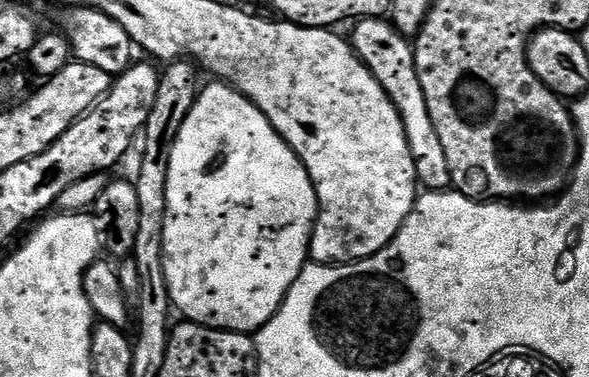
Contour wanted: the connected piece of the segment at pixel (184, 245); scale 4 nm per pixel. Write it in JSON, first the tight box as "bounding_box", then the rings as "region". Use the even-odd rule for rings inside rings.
{"bounding_box":[164,83,318,334],"region":[[[213,83],[207,88],[205,85],[199,91],[192,110],[188,110],[188,118],[184,118],[184,126],[180,126],[180,134],[176,134],[176,146],[172,146],[172,162],[168,162],[168,206],[164,218],[164,278],[168,282],[171,305],[177,311],[179,308],[189,323],[219,328],[222,332],[254,334],[274,317],[292,282],[296,282],[296,278],[310,260],[310,239],[314,236],[314,223],[318,217],[318,195],[308,170],[302,165],[292,146],[288,146],[288,142],[284,142],[272,122],[268,122],[265,114],[229,84]]]}

